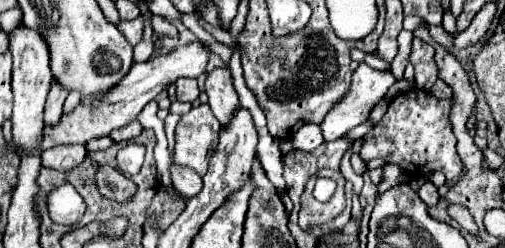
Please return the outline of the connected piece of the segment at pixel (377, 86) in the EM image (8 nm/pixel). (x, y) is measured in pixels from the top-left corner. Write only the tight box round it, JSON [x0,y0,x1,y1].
[320,62,396,140]

